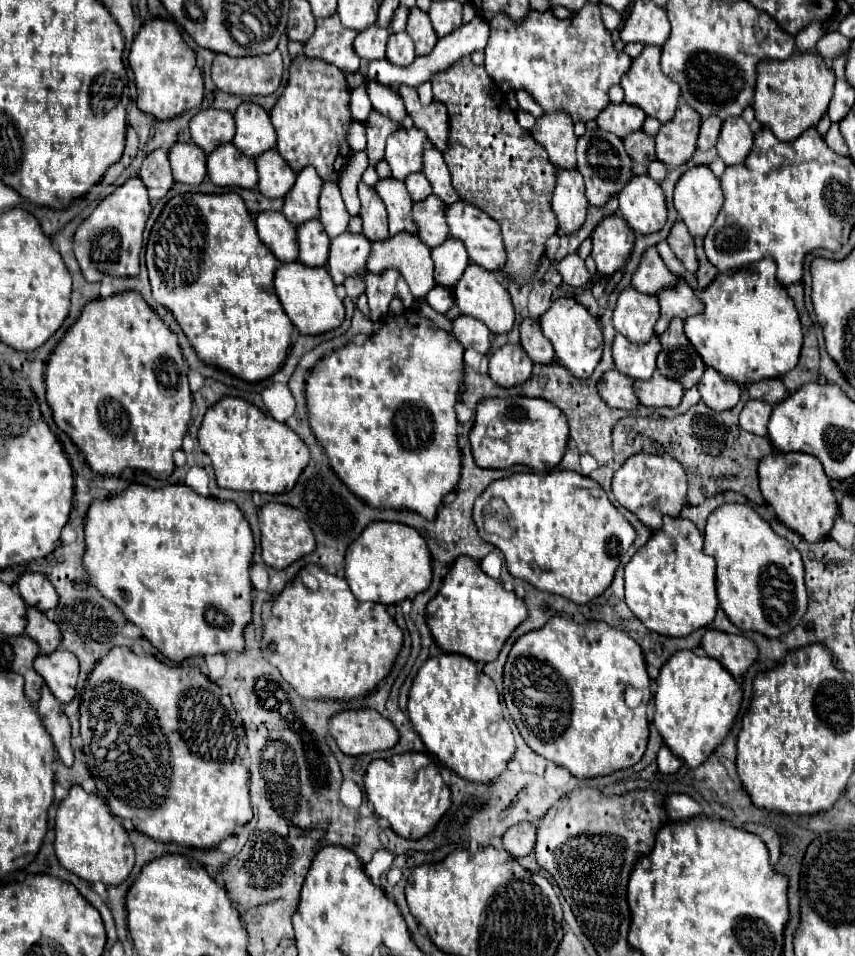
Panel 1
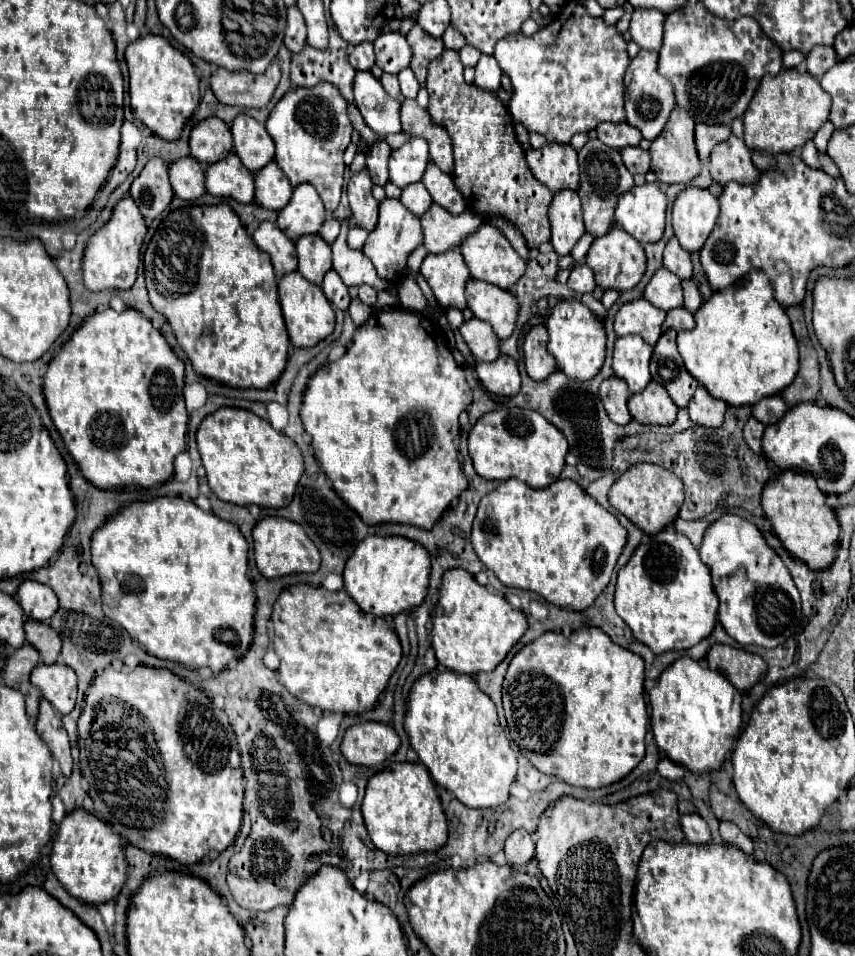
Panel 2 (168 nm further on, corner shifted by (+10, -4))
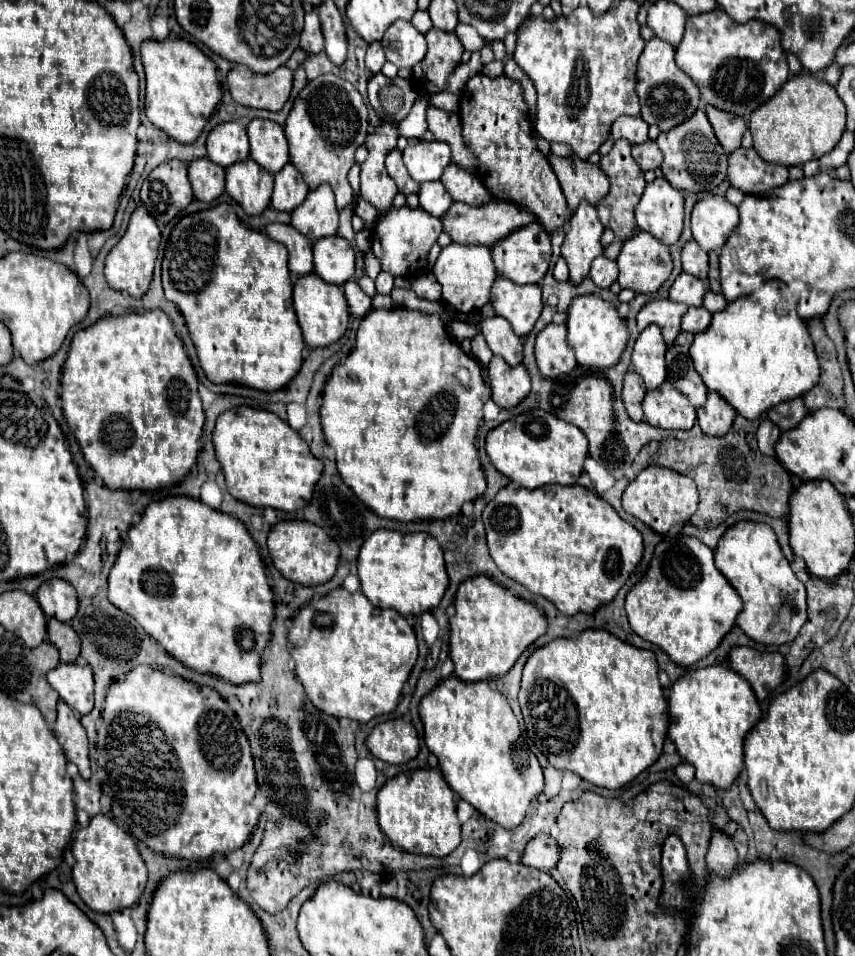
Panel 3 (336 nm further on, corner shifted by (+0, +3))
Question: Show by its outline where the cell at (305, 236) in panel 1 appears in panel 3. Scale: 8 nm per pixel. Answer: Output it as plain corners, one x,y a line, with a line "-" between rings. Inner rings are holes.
334,235
316,241
314,245
314,273
328,283
344,285
356,273
356,251
354,247

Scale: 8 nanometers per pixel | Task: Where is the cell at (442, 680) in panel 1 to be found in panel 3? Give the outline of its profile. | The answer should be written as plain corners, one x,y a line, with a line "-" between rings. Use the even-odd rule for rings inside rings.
450,677
422,699
420,719
424,723
424,739
428,749
438,757
444,779
460,795
460,799
468,801
480,815
496,821
504,829
518,827
526,817
528,805
544,791
544,775
536,755
522,741
518,719
506,697
492,689
488,681
464,683
456,677

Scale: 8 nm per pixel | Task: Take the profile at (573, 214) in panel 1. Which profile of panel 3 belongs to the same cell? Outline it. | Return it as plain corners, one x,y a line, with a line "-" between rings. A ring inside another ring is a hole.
586,201
580,203
578,211
572,215
570,231
562,245
562,257
568,263
574,285
580,285
588,277
592,261
602,255
602,233
604,225
600,223
596,209

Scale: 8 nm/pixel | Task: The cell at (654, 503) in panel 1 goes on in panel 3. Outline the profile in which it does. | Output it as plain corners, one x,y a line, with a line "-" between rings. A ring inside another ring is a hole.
650,465
642,473
638,473
636,479
626,487
626,491
622,495
622,507
626,513
640,519
652,531
664,535
670,531
672,525
688,523
690,517
696,513
696,507
698,507
696,483
694,483
694,479
680,475
672,469

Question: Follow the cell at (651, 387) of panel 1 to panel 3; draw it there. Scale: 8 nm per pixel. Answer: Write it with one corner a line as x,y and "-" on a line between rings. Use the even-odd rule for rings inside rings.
662,383
656,391
648,391
642,401
644,417
652,427
688,431
696,423
696,407
672,383

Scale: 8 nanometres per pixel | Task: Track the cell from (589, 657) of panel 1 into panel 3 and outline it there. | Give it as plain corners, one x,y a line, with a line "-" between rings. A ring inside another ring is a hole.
588,629
588,631
584,631
582,635
578,635
574,639
554,639
546,647
536,649
530,655
530,659
528,659
526,667
524,667
518,701
520,701
520,707
522,707
522,715
524,715
524,723
526,723
526,733
534,741
534,745
542,751
542,755
556,769
562,769
562,771
568,769
572,773
578,773
584,781
588,781
592,785
598,785
598,787
606,787
606,789
620,789
626,783
630,783
636,775
640,775
646,767
650,767
662,755
664,739
668,735
668,703
666,703
662,687
658,683
656,655
650,649
632,647
632,645
620,641
618,637
614,637
612,633
606,633
604,629

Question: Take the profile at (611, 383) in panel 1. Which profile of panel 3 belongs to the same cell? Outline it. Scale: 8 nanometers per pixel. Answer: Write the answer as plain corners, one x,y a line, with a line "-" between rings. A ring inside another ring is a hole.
626,373
624,377
624,389
622,389
622,401
624,407
628,411
628,415
632,417
632,421
644,421
644,413
642,413
642,399
644,399
646,387
640,375
636,373

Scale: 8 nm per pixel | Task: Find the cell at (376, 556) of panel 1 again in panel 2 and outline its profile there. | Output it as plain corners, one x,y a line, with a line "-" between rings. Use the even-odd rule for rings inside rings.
366,536
344,568
344,590
370,614
388,616
422,604
430,576
430,556
424,546
404,536

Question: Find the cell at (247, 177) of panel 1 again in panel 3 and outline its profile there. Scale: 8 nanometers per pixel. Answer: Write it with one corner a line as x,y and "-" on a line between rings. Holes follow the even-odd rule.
252,159
226,169
226,191
248,215
260,215
270,205
272,185
274,175

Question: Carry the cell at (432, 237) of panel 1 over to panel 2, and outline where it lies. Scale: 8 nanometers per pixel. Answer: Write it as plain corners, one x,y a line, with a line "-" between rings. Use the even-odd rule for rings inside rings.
432,204
422,216
422,232
424,232
424,246
432,254
446,252
450,248
456,248
468,234
472,234
480,222
482,216
474,214
472,210
466,210
458,216
450,214
446,208

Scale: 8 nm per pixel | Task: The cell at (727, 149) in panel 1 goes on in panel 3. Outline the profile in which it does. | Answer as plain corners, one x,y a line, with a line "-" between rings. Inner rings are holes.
738,149
728,157
728,181
742,193
762,195
788,181
788,169
756,155
754,149

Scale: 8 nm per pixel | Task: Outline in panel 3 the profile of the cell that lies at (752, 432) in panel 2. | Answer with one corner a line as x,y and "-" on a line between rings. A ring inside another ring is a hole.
770,419
762,421
762,425
758,427
758,433
756,433
756,439
758,439
758,447
764,455
774,455
774,445
780,439
780,433
782,431

